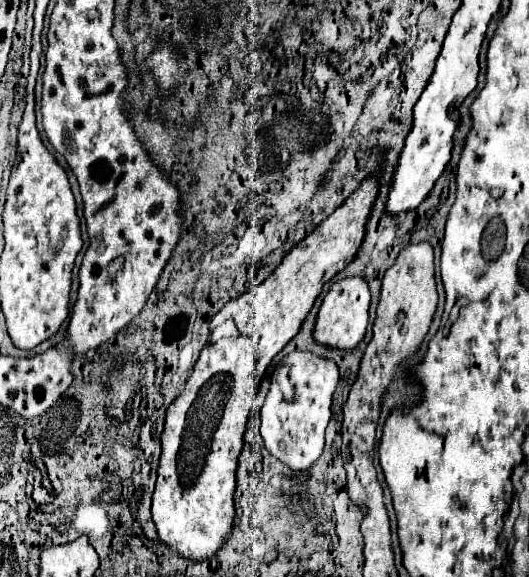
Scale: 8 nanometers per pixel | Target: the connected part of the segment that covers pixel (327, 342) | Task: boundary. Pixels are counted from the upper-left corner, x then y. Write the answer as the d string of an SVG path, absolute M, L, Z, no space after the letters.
M352 276L352 278L344 278L340 282L336 282L330 288L330 292L326 294L326 298L320 306L320 312L318 312L316 328L314 328L316 342L322 346L342 348L342 350L356 348L366 334L368 306L370 306L370 290L368 290L366 278Z

